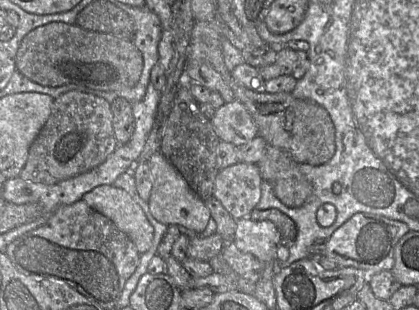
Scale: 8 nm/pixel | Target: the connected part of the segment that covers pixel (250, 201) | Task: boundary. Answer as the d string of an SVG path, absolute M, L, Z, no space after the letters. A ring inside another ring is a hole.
M237 162L218 170L213 196L235 220L249 217L261 197L263 179L255 163Z

